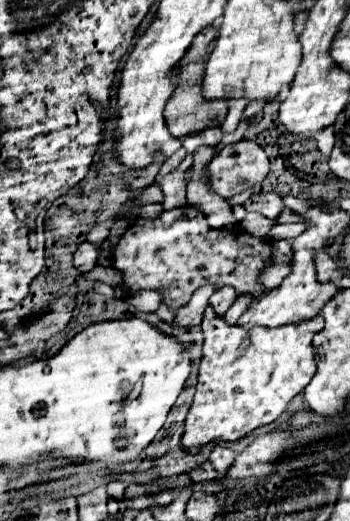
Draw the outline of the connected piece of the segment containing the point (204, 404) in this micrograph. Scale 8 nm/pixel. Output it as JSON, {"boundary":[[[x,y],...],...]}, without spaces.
{"boundary":[[[208,306],[202,318],[204,348],[198,384],[186,416],[182,446],[190,452],[198,452],[202,444],[216,440],[232,442],[258,426],[274,422],[316,374],[312,336],[320,326],[324,326],[322,314],[278,328],[230,326],[224,316],[218,316],[214,308]]]}

